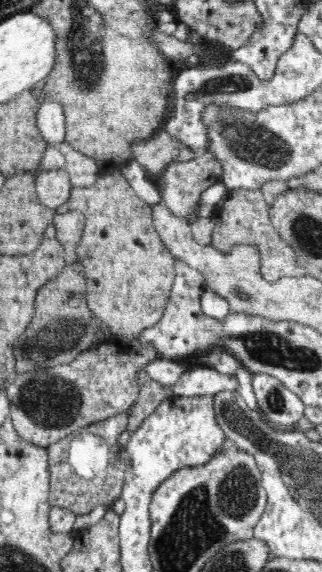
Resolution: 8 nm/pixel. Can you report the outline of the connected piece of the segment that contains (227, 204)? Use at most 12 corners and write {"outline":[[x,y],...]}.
{"outline":[[225,191],[213,248],[257,246],[263,279],[306,275],[269,219],[263,192]]}

